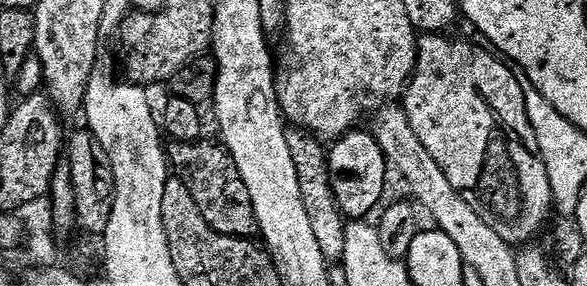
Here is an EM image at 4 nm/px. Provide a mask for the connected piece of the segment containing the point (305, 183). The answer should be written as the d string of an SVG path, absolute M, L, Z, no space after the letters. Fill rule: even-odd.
M299 128L291 129L286 136L292 162L296 165L301 197L304 199L304 206L307 207L308 218L312 221L316 242L319 243L320 251L323 252L327 262L341 262L344 258L345 230L348 220L343 216L336 202L336 194L332 194L330 157L325 145L316 136Z

